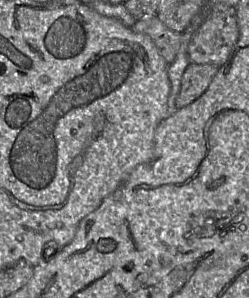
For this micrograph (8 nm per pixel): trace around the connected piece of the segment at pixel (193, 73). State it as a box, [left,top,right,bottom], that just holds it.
[176,64,219,109]

